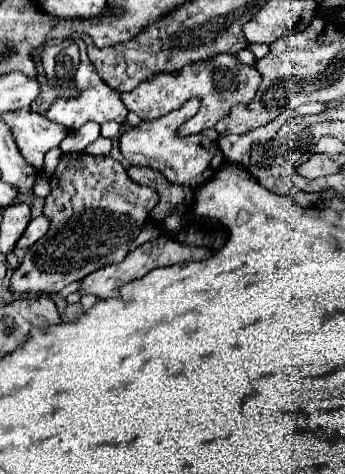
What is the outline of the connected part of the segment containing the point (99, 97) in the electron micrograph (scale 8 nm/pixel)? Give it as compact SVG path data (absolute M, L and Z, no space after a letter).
M73 37L73 43L79 47L79 67L77 67L77 73L75 73L75 85L79 85L79 91L81 95L77 99L57 99L51 109L47 111L47 119L51 119L53 123L59 123L59 125L65 125L69 131L75 131L79 129L81 125L85 125L87 121L95 121L95 123L105 123L105 121L115 121L115 123L125 123L125 117L127 117L127 107L123 105L119 93L111 87L107 87L99 75L95 73L89 57L87 57L87 51L85 51L85 43L77 37Z

